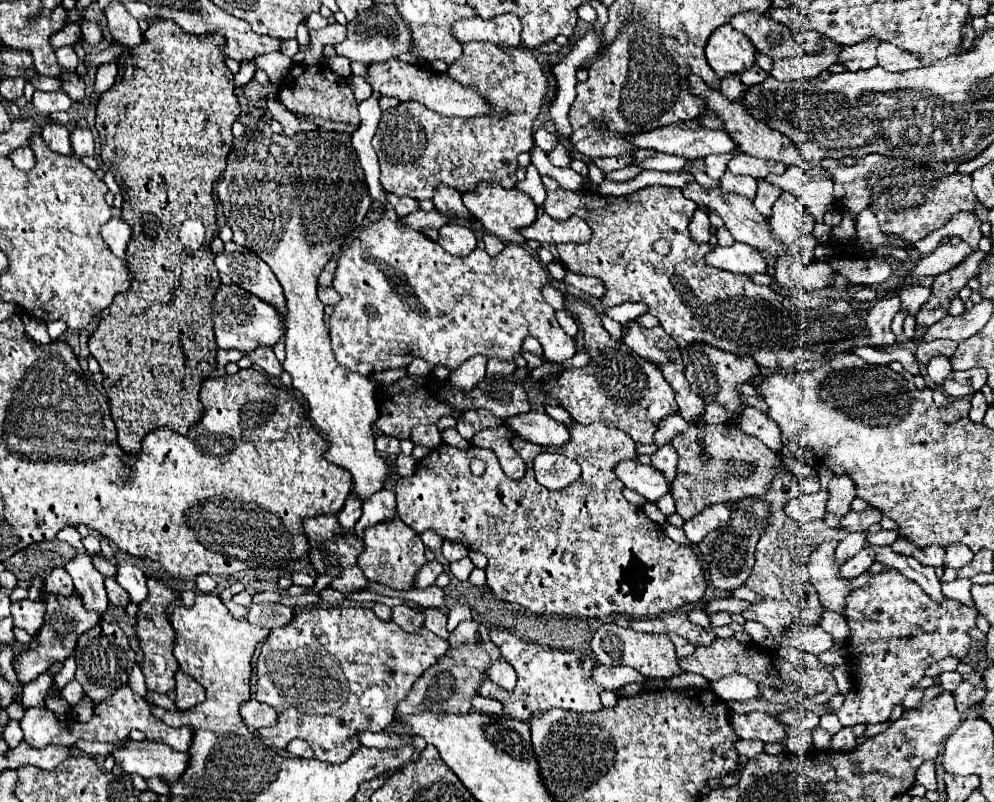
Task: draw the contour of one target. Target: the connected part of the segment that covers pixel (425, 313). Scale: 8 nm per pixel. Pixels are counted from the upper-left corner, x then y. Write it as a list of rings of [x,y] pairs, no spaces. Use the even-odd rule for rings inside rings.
[[[367,98],[359,104],[359,118],[361,118],[361,124],[359,124],[359,130],[351,136],[351,142],[353,142],[353,148],[357,152],[357,158],[359,158],[359,164],[361,168],[365,170],[365,182],[367,182],[367,188],[369,188],[369,194],[373,200],[381,202],[383,208],[385,208],[385,214],[383,218],[375,224],[375,226],[369,226],[365,230],[359,232],[359,236],[341,252],[341,256],[337,258],[337,270],[333,274],[333,288],[339,292],[341,300],[337,306],[333,306],[333,314],[331,314],[331,322],[329,322],[329,328],[331,328],[331,346],[333,346],[333,352],[335,352],[335,358],[341,366],[345,366],[347,370],[351,372],[361,372],[363,376],[369,376],[369,374],[375,374],[375,372],[383,372],[387,368],[405,368],[411,364],[413,358],[421,356],[425,358],[427,362],[431,362],[433,366],[439,366],[439,364],[445,364],[449,368],[457,368],[459,364],[463,364],[465,360],[469,360],[471,356],[485,356],[485,358],[499,358],[499,360],[507,360],[507,362],[513,362],[513,358],[521,352],[521,344],[523,344],[523,338],[525,336],[533,336],[541,342],[543,346],[543,354],[547,360],[551,362],[563,362],[567,358],[571,358],[577,348],[575,348],[575,340],[569,338],[563,328],[557,324],[555,320],[555,310],[545,302],[545,298],[541,296],[541,286],[547,284],[547,272],[543,270],[543,266],[527,252],[523,250],[519,244],[507,244],[505,250],[497,256],[497,258],[491,258],[485,250],[481,248],[475,248],[469,256],[449,256],[437,242],[429,240],[425,234],[421,234],[419,230],[413,230],[409,226],[401,226],[399,224],[399,216],[397,212],[389,206],[387,202],[387,192],[381,188],[379,184],[379,162],[377,162],[377,154],[373,152],[373,146],[371,146],[371,138],[373,138],[373,132],[377,130],[377,124],[379,124],[379,116],[381,116],[381,108],[377,104],[377,98]]]

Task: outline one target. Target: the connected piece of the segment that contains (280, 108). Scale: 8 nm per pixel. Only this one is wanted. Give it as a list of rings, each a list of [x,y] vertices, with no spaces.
[[[269,98],[269,100],[267,100],[267,106],[269,106],[269,112],[271,112],[273,120],[277,120],[277,122],[283,126],[283,134],[293,136],[293,134],[297,134],[297,132],[309,130],[309,128],[305,128],[307,124],[301,122],[295,114],[291,114],[277,98]]]

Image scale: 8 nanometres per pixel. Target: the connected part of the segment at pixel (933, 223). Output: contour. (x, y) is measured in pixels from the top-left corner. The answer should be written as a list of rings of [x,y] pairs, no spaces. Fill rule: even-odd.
[[[881,154],[859,158],[851,168],[833,158],[823,158],[821,166],[835,182],[833,198],[839,208],[851,212],[853,220],[857,220],[861,210],[871,208],[879,220],[881,232],[887,236],[897,236],[903,242],[923,240],[933,230],[943,228],[953,218],[953,214],[963,210],[973,212],[977,206],[977,198],[971,188],[971,176],[967,174],[941,174],[927,166],[899,158],[885,158]]]

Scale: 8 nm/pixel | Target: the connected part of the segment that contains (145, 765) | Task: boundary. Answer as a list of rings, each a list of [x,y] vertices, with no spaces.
[[[129,740],[121,748],[113,748],[111,756],[115,758],[115,766],[119,766],[127,774],[139,774],[145,780],[151,776],[177,780],[181,770],[187,768],[187,754],[177,752],[173,748],[165,748],[165,744],[157,742],[135,742]]]

